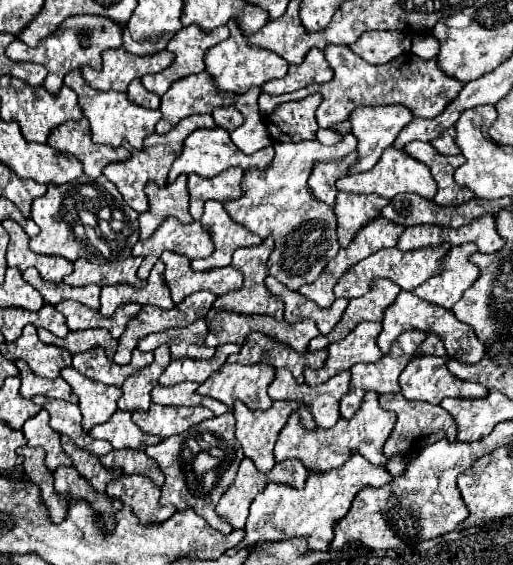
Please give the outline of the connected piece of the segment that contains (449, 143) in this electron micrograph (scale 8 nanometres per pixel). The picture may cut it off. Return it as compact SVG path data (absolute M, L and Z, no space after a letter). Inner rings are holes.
M453 127L445 129L437 139L431 141L431 145L441 155L457 155L459 153L459 147L455 145L455 129Z

